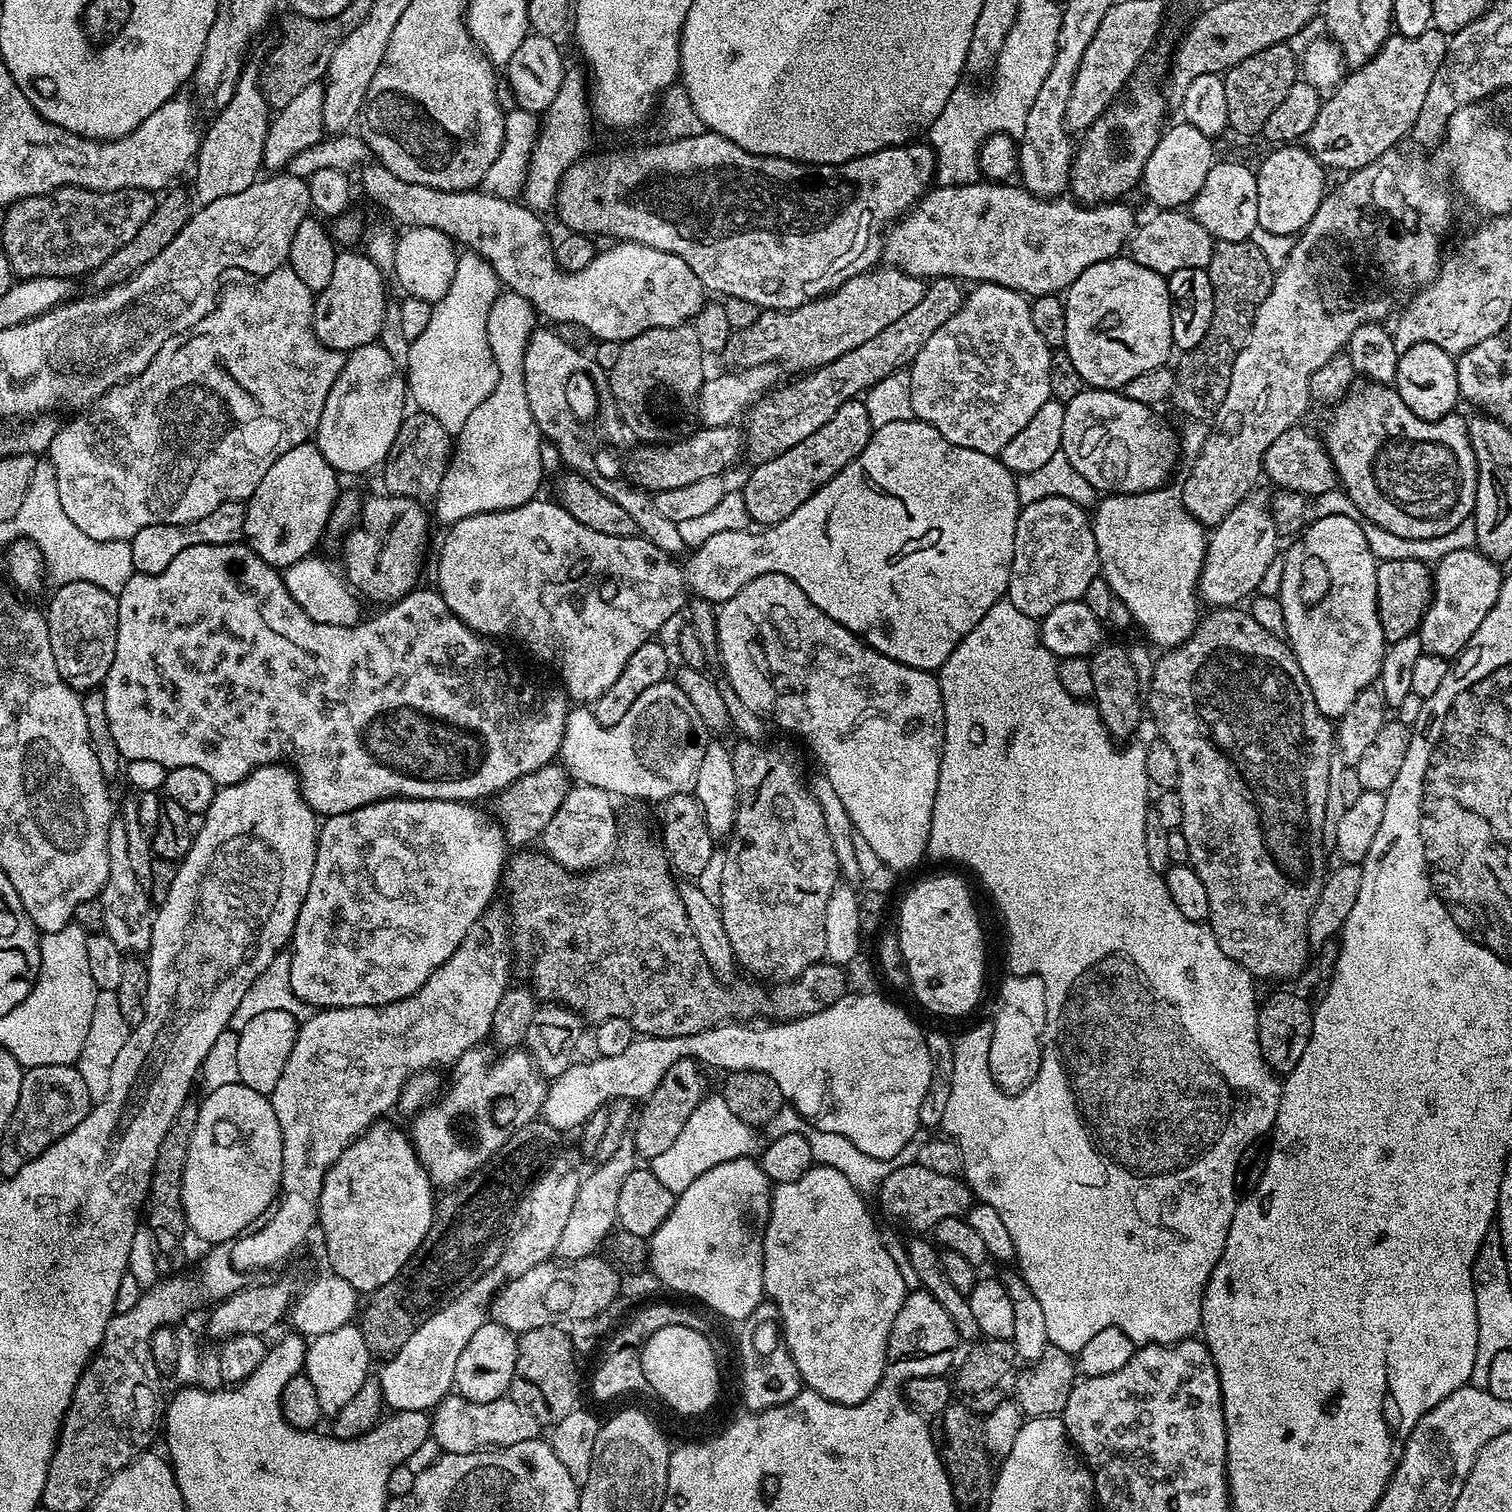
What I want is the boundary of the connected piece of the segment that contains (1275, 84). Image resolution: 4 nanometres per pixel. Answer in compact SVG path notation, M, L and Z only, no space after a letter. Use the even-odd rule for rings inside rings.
M1291 43L1266 46L1266 50L1258 50L1258 54L1250 54L1242 62L1238 62L1223 73L1226 90L1226 114L1228 128L1241 132L1244 136L1263 133L1264 123L1269 114L1286 98L1290 86L1298 79L1298 56L1292 53Z

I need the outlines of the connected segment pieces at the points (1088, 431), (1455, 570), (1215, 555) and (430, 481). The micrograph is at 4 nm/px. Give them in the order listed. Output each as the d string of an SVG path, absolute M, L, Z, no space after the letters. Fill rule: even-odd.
M1093 387L1081 390L1064 405L1060 450L1097 493L1153 492L1155 488L1165 487L1169 483L1168 475L1176 464L1176 432L1166 421L1159 420L1154 412L1142 402L1132 401L1120 390Z
M1475 547L1451 551L1434 564L1432 601L1420 620L1418 635L1424 652L1455 658L1467 648L1486 614L1494 610L1505 573L1501 565L1483 555Z
M1267 499L1243 500L1222 522L1211 529L1204 565L1200 571L1199 595L1208 606L1226 608L1247 601L1259 589L1272 560L1277 559L1278 531ZM1208 603L1208 604L1207 604Z
M419 410L409 411L382 465L384 484L389 488L387 491L403 498L420 498L423 492L435 494L442 486L442 474L446 474L453 447L453 437L438 418Z

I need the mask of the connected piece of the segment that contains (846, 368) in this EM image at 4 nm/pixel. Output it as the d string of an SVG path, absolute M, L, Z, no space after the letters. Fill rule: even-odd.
M950 276L929 279L922 294L922 302L874 334L874 338L862 342L862 346L854 346L854 350L834 358L834 362L826 362L821 368L811 369L801 375L804 376L801 380L794 381L776 394L772 392L761 396L742 416L742 440L748 443L748 452L753 456L753 461L769 460L790 450L790 446L798 446L798 442L806 442L814 430L826 426L838 406L867 393L868 389L882 382L882 378L892 372L907 369L922 346L930 342L930 334L934 334L942 322L949 320L964 305L966 292L960 288L963 288L961 281Z

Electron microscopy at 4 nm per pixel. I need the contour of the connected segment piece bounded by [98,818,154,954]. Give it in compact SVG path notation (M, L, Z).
M113 819L107 839L107 853L110 861L110 873L107 874L107 885L99 894L99 902L103 908L102 930L114 939L114 944L126 953L147 953L152 933L152 917L154 906L145 888L131 868L129 839L126 835L126 824L123 819Z

